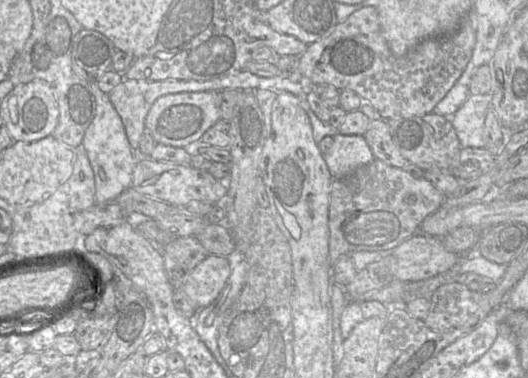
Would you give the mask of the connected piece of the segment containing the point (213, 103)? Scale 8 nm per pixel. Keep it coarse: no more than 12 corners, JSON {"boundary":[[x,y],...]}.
{"boundary":[[222,91],[159,97],[145,118],[157,143],[184,147],[220,119]]}

